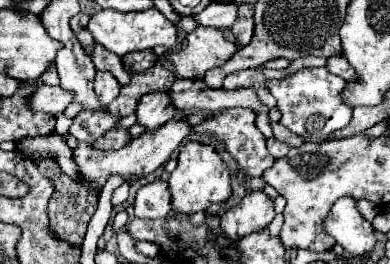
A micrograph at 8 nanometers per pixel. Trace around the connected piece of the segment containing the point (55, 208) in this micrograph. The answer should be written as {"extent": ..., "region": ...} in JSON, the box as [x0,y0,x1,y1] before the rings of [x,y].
{"extent":[31,154,97,244],"region":[[[35,154],[31,158],[37,162],[39,172],[45,178],[49,178],[53,182],[53,186],[55,186],[55,192],[53,192],[53,196],[49,200],[49,224],[51,224],[51,228],[55,230],[55,234],[61,240],[67,240],[71,244],[81,244],[83,238],[85,238],[87,224],[89,224],[91,216],[97,210],[97,196],[91,194],[91,192],[87,192],[85,188],[81,188],[81,184],[77,184],[67,174],[63,174],[61,168],[59,168],[59,164],[55,162],[53,154]]]}

